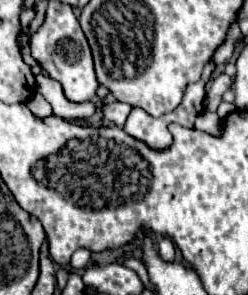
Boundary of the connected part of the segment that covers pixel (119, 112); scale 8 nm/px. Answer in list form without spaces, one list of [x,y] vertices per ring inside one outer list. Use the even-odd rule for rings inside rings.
[[[104,102],[102,104],[102,114],[104,114],[104,118],[106,120],[110,120],[110,122],[114,122],[116,126],[124,126],[124,120],[126,120],[126,116],[130,114],[130,104],[126,104],[126,102]]]

